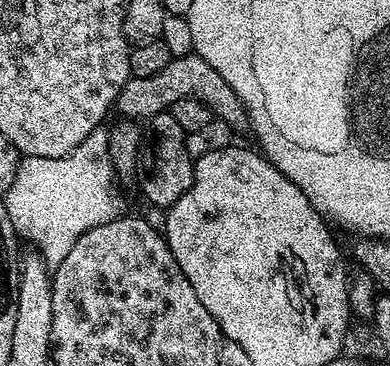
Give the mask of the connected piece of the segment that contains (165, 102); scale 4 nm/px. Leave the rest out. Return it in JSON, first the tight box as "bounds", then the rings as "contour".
{"bounds":[116,54,247,130],"contour":[[[195,54],[174,56],[159,70],[159,74],[151,74],[151,78],[133,76],[123,86],[117,96],[116,111],[121,111],[126,121],[148,122],[161,112],[168,112],[175,102],[180,100],[198,100],[207,106],[214,117],[227,122],[235,130],[246,127],[247,117],[245,107],[239,102],[235,90],[227,86],[227,81],[212,68],[208,62],[203,62]]]}

